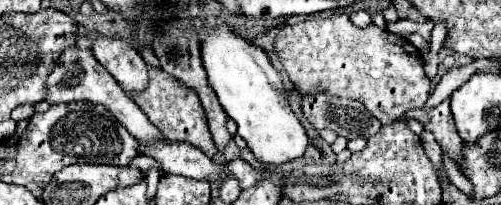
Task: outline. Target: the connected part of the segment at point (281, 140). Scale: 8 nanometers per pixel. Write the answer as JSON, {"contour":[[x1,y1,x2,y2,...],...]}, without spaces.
{"contour":[[222,25,212,29,212,33,204,39,202,63,222,109,236,121,238,135,248,143,248,149,258,161,280,165,304,155,308,135,288,105,280,73,272,67,262,49,244,41,236,33,230,33,228,27]]}

